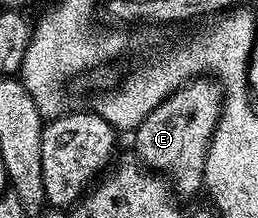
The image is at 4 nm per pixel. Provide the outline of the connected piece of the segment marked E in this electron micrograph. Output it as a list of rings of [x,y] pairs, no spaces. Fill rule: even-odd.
[[[210,78],[189,80],[184,87],[179,87],[169,97],[165,97],[165,101],[161,101],[161,105],[157,105],[153,113],[149,113],[149,117],[145,117],[145,121],[135,128],[134,154],[138,162],[164,176],[176,196],[187,200],[198,191],[200,194],[204,190],[205,157],[222,111],[223,96]]]

